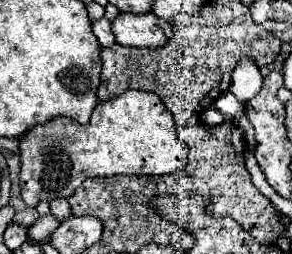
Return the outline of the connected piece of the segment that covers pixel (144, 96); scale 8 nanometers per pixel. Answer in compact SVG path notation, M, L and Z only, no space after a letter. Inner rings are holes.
M126 91L120 97L114 97L114 99L104 101L104 103L98 103L88 125L80 125L80 123L76 123L76 121L72 121L68 117L58 117L58 119L52 119L52 123L38 125L32 131L28 131L24 135L24 139L22 139L22 143L20 143L20 191L22 191L22 199L26 201L26 205L28 207L36 207L40 201L52 201L52 199L58 199L58 197L72 195L82 185L82 181L88 179L88 177L96 177L96 175L170 175L170 173L182 169L186 163L188 163L188 145L180 139L178 129L174 125L174 117L170 115L168 107L154 93Z

